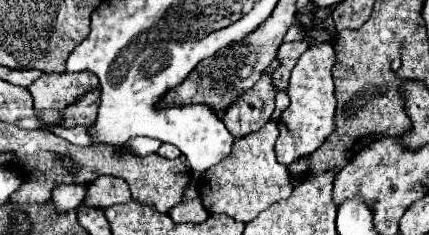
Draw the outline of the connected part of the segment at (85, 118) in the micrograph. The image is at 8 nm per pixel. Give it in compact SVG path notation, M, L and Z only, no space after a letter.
M93 89L79 97L73 105L67 105L63 111L63 127L75 127L75 125L91 125L97 117L99 107L99 89Z

